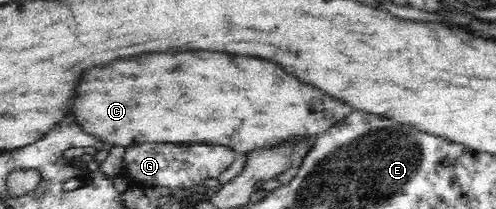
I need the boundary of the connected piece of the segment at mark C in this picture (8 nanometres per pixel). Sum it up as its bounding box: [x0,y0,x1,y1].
[71,50,353,155]

